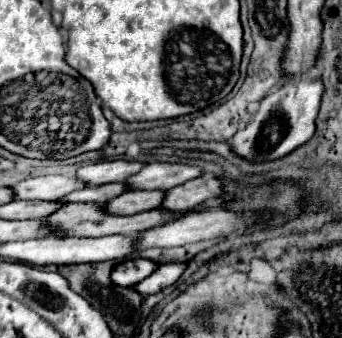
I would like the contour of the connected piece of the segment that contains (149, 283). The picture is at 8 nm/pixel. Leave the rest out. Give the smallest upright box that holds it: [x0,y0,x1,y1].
[132,262,186,296]

